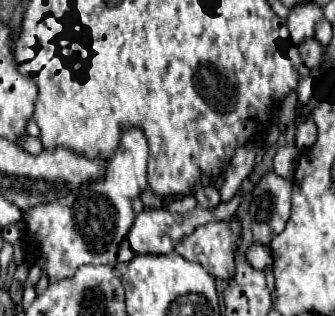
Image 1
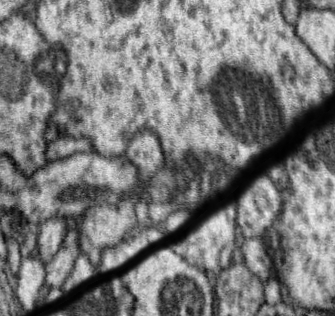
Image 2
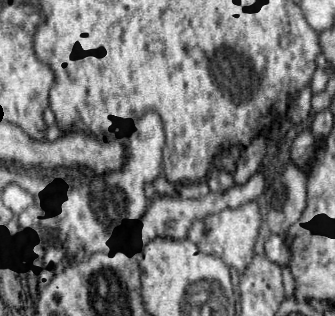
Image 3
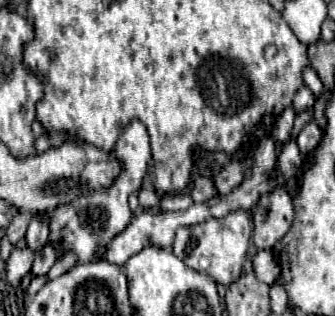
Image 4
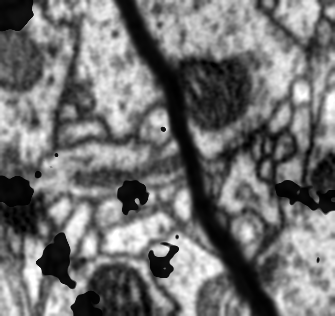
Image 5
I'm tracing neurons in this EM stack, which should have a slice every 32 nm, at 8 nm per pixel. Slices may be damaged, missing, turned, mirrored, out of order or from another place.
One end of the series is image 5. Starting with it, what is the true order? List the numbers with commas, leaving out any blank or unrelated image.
5, 2, 4, 3, 1

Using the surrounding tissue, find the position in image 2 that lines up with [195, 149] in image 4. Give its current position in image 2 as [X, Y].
[213, 171]

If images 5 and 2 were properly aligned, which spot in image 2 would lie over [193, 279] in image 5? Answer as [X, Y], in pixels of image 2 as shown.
[155, 279]

